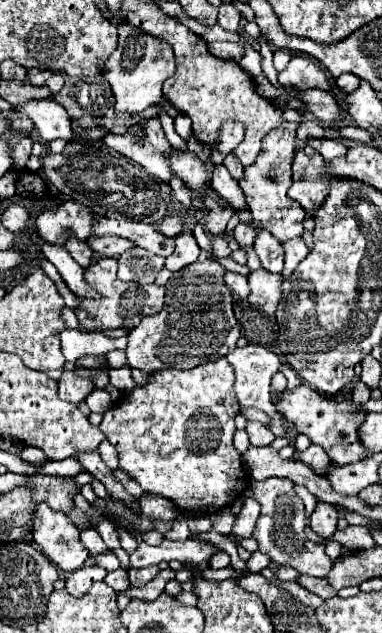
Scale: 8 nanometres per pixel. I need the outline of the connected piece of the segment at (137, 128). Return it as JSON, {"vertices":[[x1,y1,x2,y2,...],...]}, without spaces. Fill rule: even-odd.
{"vertices":[[142,118,142,122,130,126,126,134,106,134,102,142,106,148,146,168,156,180,170,180,168,154,172,154,174,148,166,140,160,120]]}

